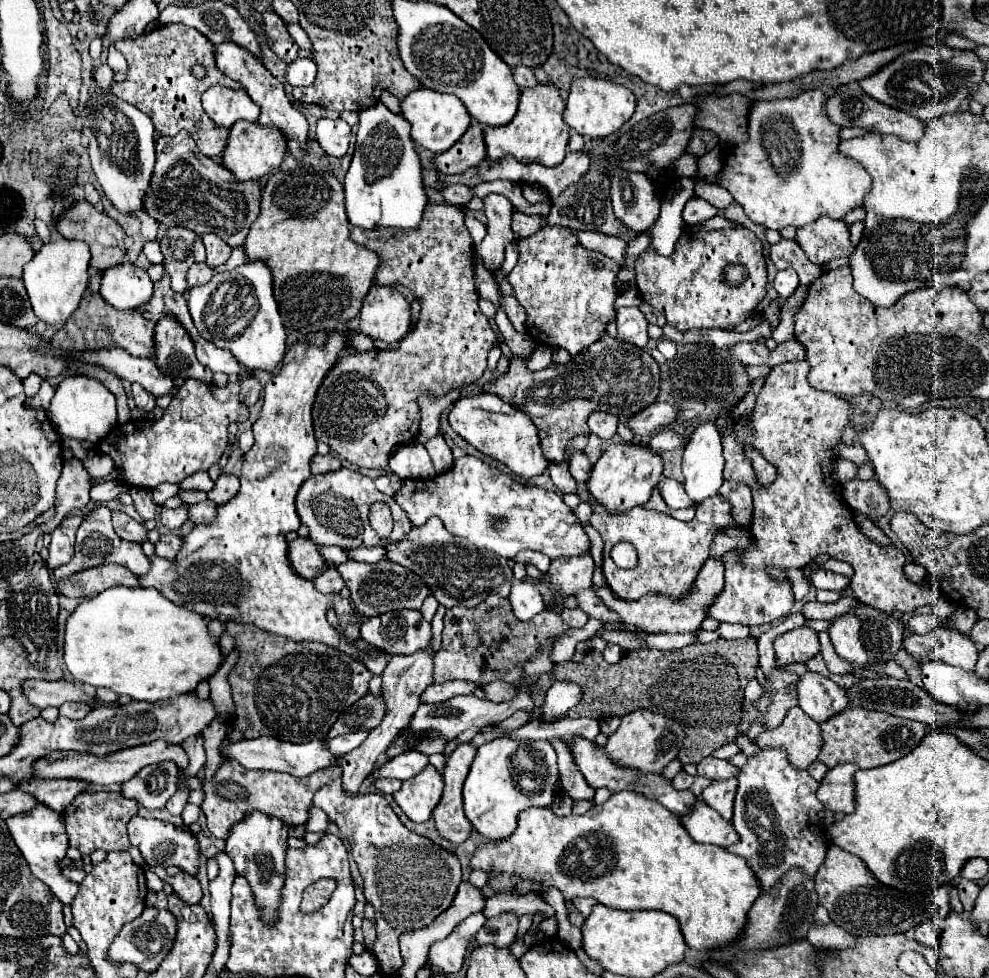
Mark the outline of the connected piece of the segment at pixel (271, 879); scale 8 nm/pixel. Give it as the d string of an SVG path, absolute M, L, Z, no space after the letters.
M251 812L247 814L247 818L243 818L243 822L237 822L231 828L231 836L227 836L225 840L225 854L235 862L237 874L251 882L255 902L263 908L263 918L267 922L273 922L277 918L277 908L281 902L287 836L289 826L285 822L279 822L279 818L271 818L263 812Z

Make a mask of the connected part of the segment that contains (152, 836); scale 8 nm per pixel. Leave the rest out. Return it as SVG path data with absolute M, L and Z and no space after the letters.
M133 816L131 822L127 824L129 832L129 842L141 850L143 860L149 866L177 866L183 872L197 876L199 868L199 848L197 848L197 836L191 834L185 826L175 826L171 822L161 822L161 820L147 820L141 816Z

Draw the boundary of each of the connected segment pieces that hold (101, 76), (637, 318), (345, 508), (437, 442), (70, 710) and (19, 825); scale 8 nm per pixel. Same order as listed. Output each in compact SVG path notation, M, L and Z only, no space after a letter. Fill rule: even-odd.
M107 64L97 66L95 72L93 72L93 76L95 76L95 82L99 84L99 88L107 90L107 88L113 86L113 70L111 70Z
M619 308L617 310L617 338L623 342L629 342L637 348L647 348L649 336L647 336L647 320L639 308Z
M339 468L337 472L323 474L323 476L309 476L307 482L303 482L303 486L299 488L295 506L297 506L301 524L309 528L311 540L319 546L339 546L347 550L357 548L357 546L387 546L387 542L397 542L405 538L407 532L411 530L409 518L403 514L403 508L391 496L381 494L375 488L375 482L371 478L347 468ZM373 502L385 502L391 508L395 526L389 538L379 540L379 534L371 528L367 520L369 506Z
M441 434L433 436L431 440L427 440L425 444L433 464L435 464L435 470L437 472L447 472L451 466L453 466L453 454L451 454L451 448L447 446L447 442L443 440Z
M67 702L67 704L59 706L59 714L61 716L67 716L71 720L81 720L89 710L91 708L87 704L81 704L81 702L77 702L77 704L75 702Z
M37 806L35 810L23 812L23 814L15 814L11 818L5 820L9 834L13 838L13 842L17 844L17 848L21 850L23 858L27 860L31 872L49 886L49 890L63 902L63 904L71 904L75 894L77 894L77 884L69 878L63 876L59 862L65 858L65 852L69 848L69 840L67 840L67 830L65 830L65 818L63 812L55 812L49 806Z

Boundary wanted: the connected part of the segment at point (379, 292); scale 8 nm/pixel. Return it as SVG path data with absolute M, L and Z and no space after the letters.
M373 284L363 300L359 330L385 344L399 342L411 330L411 304L393 286Z

